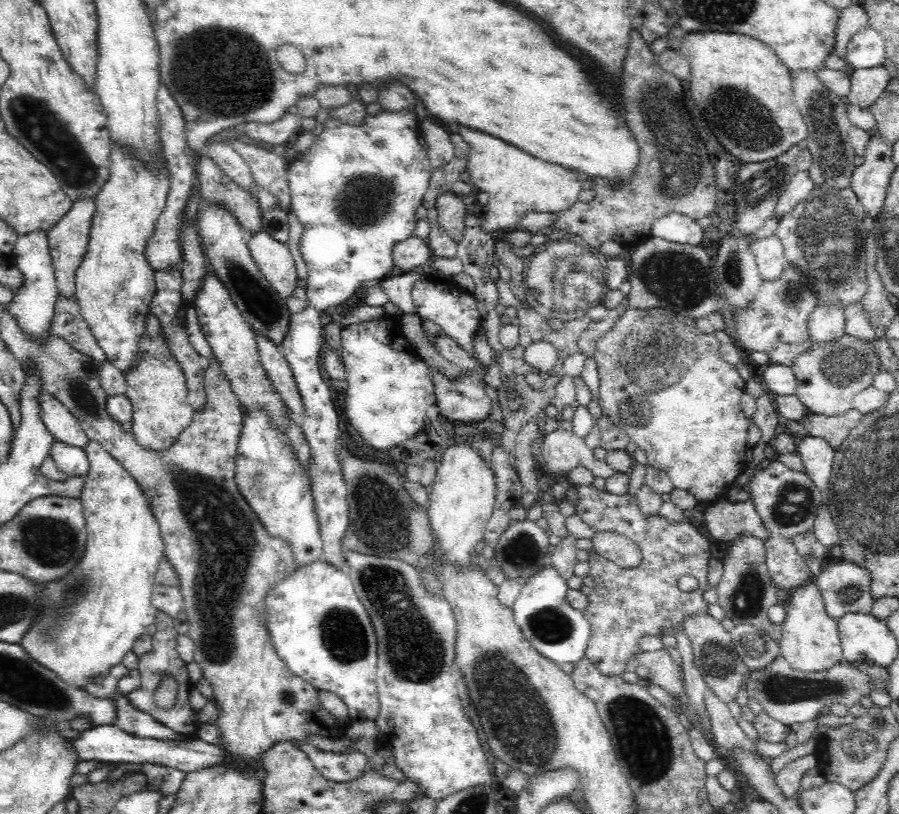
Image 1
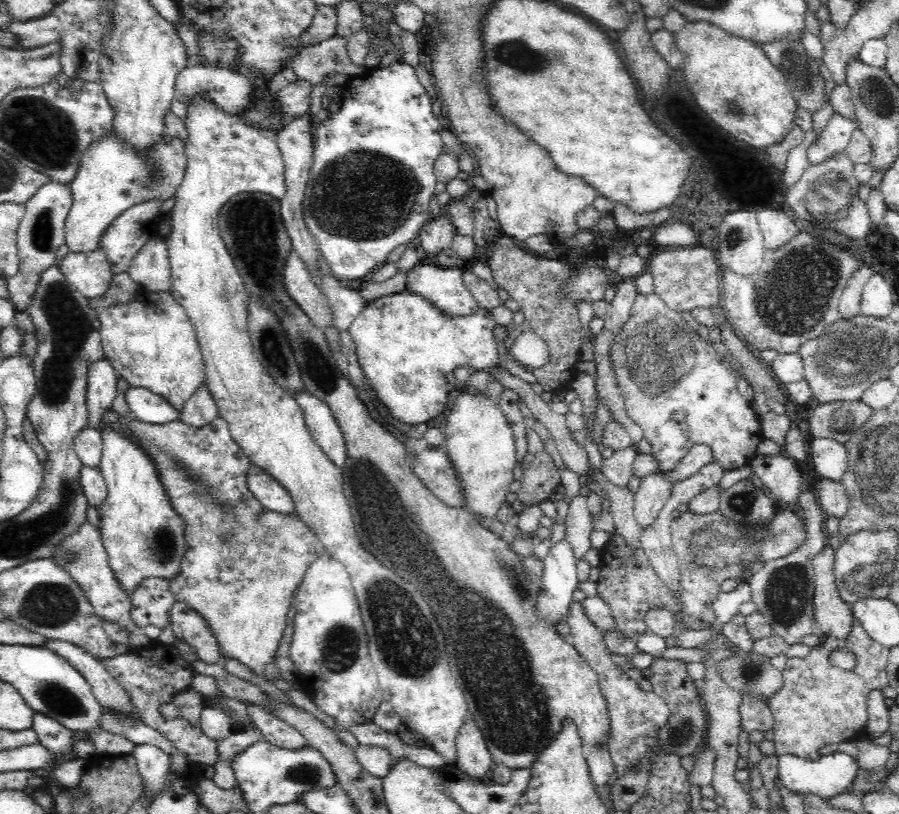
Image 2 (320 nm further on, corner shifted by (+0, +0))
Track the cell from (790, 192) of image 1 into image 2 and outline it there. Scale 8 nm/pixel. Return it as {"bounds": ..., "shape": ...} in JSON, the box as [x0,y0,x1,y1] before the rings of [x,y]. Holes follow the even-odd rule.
{"bounds":[806,113,858,164],"shape":[[[834,113],[826,126],[817,134],[816,140],[806,148],[807,159],[810,164],[824,162],[826,156],[832,156],[834,152],[845,150],[852,130],[857,127],[858,124],[854,121]]]}

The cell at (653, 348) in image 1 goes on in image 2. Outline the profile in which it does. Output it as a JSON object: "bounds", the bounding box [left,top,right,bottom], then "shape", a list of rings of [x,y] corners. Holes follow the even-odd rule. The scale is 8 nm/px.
{"bounds":[610,294,764,471],"shape":[[[639,294],[632,306],[630,319],[622,327],[616,342],[610,350],[615,376],[624,401],[624,409],[650,442],[653,457],[659,462],[659,470],[671,471],[696,444],[708,444],[713,452],[713,460],[723,470],[734,470],[750,464],[758,454],[757,448],[764,439],[761,418],[752,402],[742,397],[736,379],[722,363],[714,348],[693,332],[683,316],[671,310],[654,294]],[[674,417],[680,417],[690,427],[689,440],[683,448],[664,446],[656,439],[656,429]]]}

